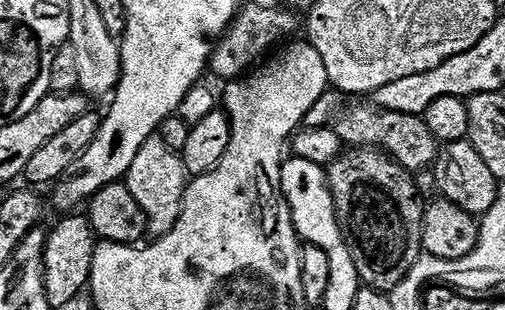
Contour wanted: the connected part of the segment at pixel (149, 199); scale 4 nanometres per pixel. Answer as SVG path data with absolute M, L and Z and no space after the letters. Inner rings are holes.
M159 134L152 136L146 142L142 142L138 154L134 154L134 162L130 165L126 183L130 194L134 194L138 206L142 206L146 214L149 237L159 238L174 230L182 214L184 195L190 183L181 153L170 150L170 146Z

